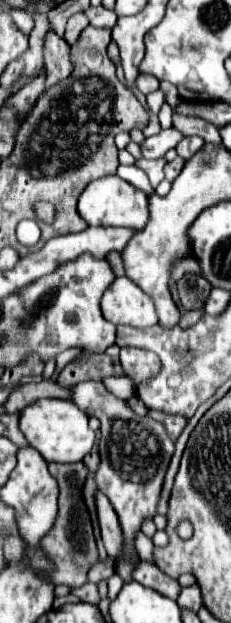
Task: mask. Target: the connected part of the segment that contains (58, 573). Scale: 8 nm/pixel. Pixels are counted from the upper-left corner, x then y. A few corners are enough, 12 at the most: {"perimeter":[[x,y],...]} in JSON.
{"perimeter":[[83,462],[49,464],[59,512],[41,538],[53,570],[43,578],[73,590],[99,562],[83,502]]}

